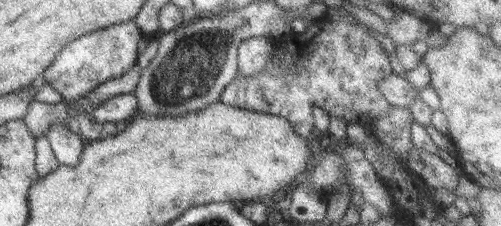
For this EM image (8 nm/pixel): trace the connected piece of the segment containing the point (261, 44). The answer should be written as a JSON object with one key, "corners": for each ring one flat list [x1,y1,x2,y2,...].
{"corners":[[264,36,243,39,241,44,238,44,235,58,240,72,248,77,260,73,272,53,274,41]]}

